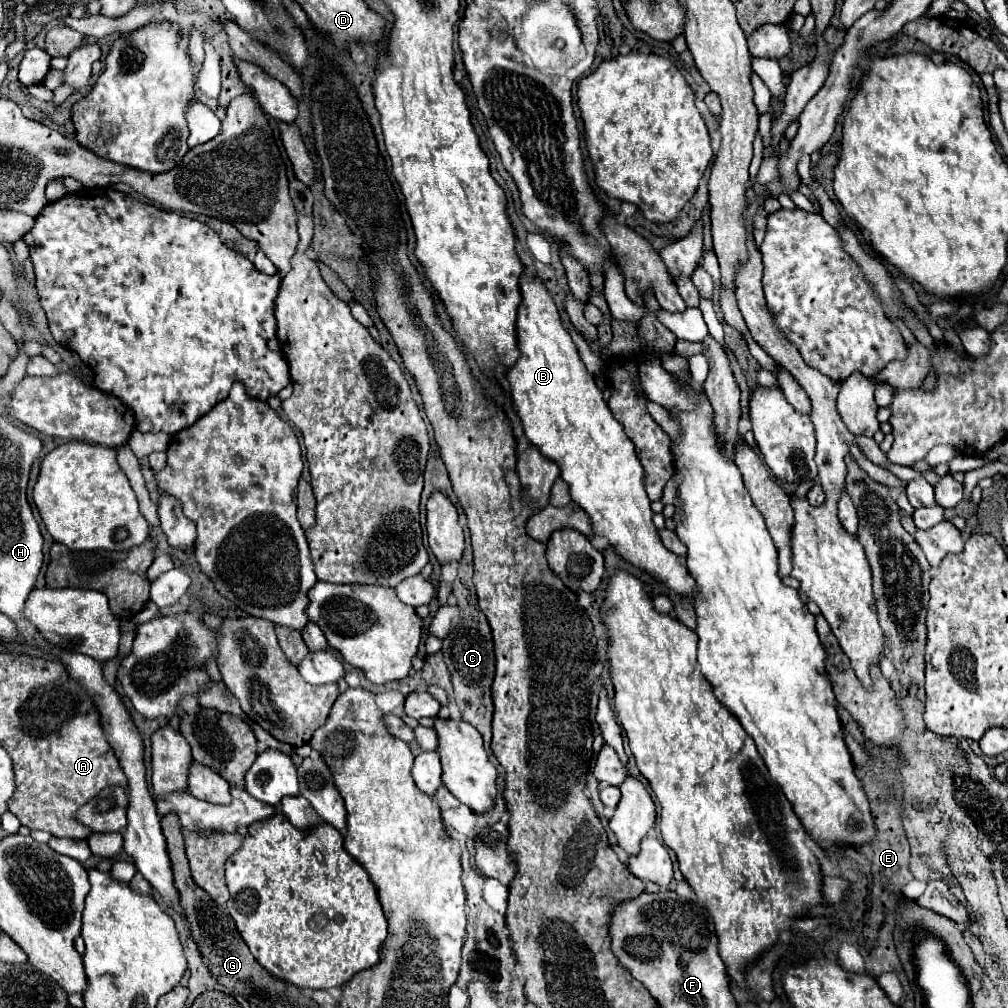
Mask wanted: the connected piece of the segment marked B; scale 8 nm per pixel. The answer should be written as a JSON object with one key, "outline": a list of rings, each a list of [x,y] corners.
{"outline":[[[523,276],[521,294],[523,294],[523,320],[521,316],[517,320],[517,340],[519,340],[521,356],[507,370],[507,380],[511,384],[511,394],[517,404],[517,414],[523,422],[525,436],[539,448],[539,452],[545,458],[549,458],[561,468],[561,478],[569,484],[573,502],[579,504],[591,520],[593,536],[607,538],[609,544],[625,562],[629,562],[631,566],[639,570],[645,570],[665,588],[673,590],[675,594],[681,594],[687,600],[693,600],[697,594],[695,580],[689,576],[683,560],[661,544],[659,532],[653,524],[651,500],[647,498],[647,492],[643,486],[645,470],[635,454],[635,446],[623,432],[623,426],[613,418],[613,412],[603,400],[601,390],[595,388],[595,380],[587,372],[585,364],[581,362],[569,332],[563,328],[557,306],[553,304],[547,288],[541,284],[539,278],[529,280],[527,276]]]}

